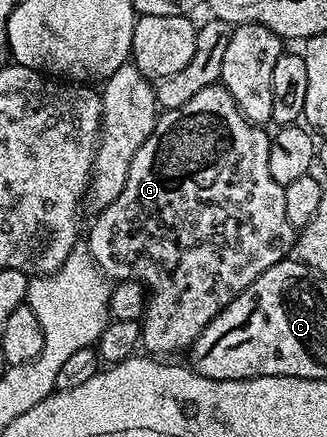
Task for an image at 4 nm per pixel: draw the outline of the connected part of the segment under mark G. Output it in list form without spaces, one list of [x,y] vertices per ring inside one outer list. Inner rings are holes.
[[[261,24],[235,25],[230,34],[230,43],[226,46],[222,58],[222,74],[219,82],[206,86],[206,90],[194,94],[194,98],[190,98],[190,102],[186,102],[183,106],[169,108],[159,113],[150,138],[146,138],[146,142],[142,142],[142,150],[138,150],[138,154],[134,154],[134,162],[130,162],[130,174],[126,174],[126,186],[122,186],[122,194],[118,194],[118,198],[114,202],[110,202],[110,206],[106,206],[97,215],[100,217],[93,222],[92,229],[88,232],[88,241],[86,241],[88,252],[96,267],[108,277],[109,281],[139,280],[144,285],[146,303],[140,324],[140,344],[143,351],[153,357],[168,358],[171,357],[168,356],[171,352],[182,351],[181,353],[183,353],[185,350],[191,349],[198,334],[202,334],[202,330],[206,330],[209,322],[223,308],[230,306],[230,302],[234,302],[234,298],[238,298],[238,294],[242,294],[242,290],[246,290],[246,286],[250,286],[250,282],[254,282],[262,273],[270,270],[270,266],[285,259],[293,251],[298,239],[298,232],[292,227],[290,218],[286,218],[284,185],[274,182],[274,178],[270,178],[270,136],[267,131],[264,133],[256,125],[264,123],[267,125],[272,119],[274,98],[270,94],[270,81],[273,78],[274,66],[278,63],[278,58],[284,55],[285,51],[285,41],[281,40],[278,34],[274,34],[274,30]]]

